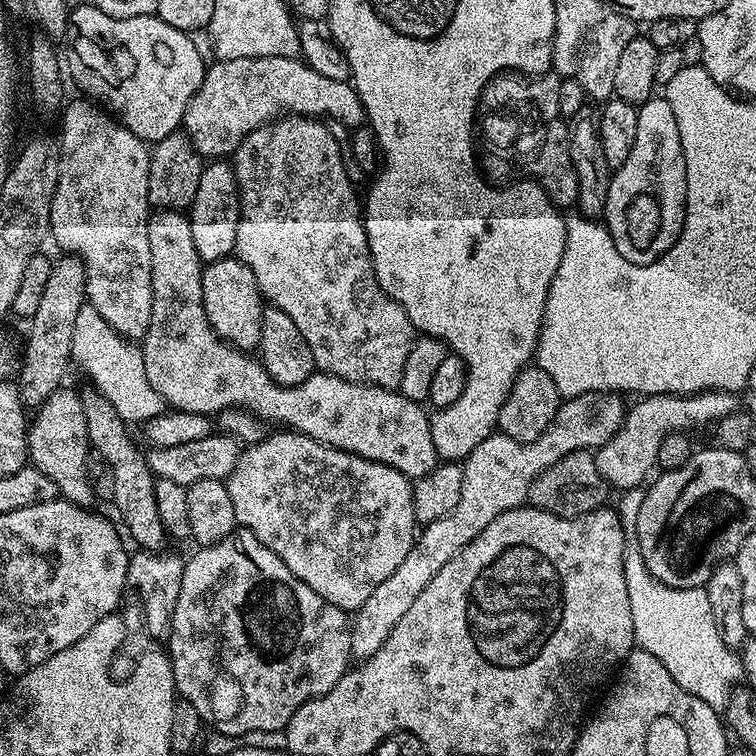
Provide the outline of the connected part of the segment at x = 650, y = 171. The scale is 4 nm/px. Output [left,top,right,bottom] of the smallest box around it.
[602,95,686,264]

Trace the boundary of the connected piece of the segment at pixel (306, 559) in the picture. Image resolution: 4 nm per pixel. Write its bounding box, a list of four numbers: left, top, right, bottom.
[226,430,418,614]

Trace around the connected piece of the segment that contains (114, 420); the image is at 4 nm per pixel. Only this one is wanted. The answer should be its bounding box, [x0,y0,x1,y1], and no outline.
[82,390,166,550]

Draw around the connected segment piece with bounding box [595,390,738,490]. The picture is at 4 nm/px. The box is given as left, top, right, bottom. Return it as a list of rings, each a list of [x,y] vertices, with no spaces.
[[[715,390],[694,392],[691,396],[658,394],[637,399],[637,404],[627,409],[622,426],[614,438],[610,438],[610,442],[606,442],[595,453],[596,469],[604,483],[613,489],[640,488],[653,475],[657,467],[658,448],[670,433],[700,428],[703,424],[715,425],[717,420],[726,418],[726,414],[737,411],[736,399],[733,393]]]

